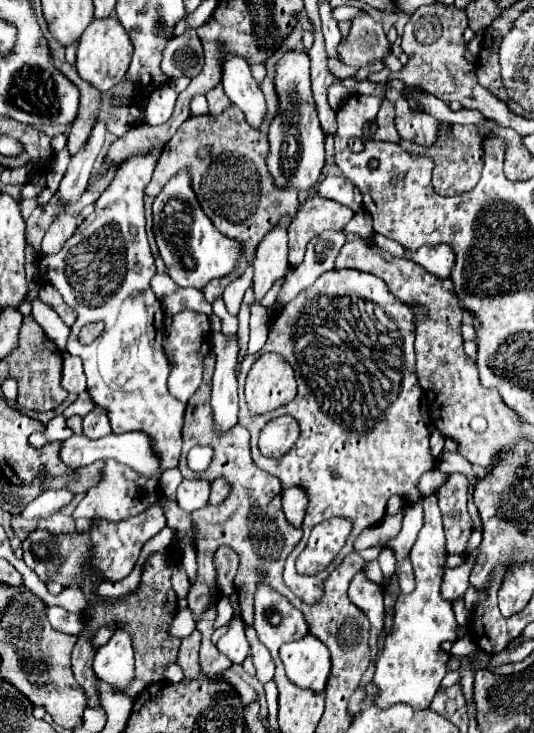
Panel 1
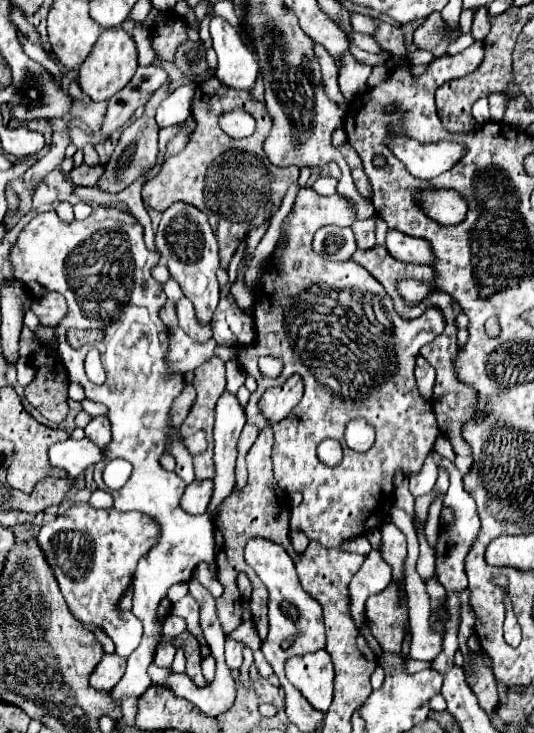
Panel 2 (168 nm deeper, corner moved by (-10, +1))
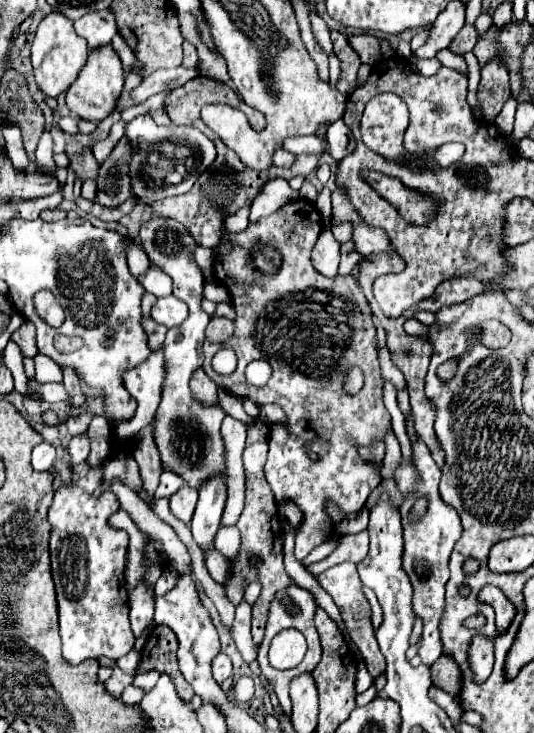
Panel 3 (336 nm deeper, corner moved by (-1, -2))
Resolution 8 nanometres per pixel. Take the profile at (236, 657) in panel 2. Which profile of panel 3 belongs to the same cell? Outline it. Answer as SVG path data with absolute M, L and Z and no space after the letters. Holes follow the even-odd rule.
M219 653L213 659L213 679L221 685L227 677L231 677L231 659L225 653Z

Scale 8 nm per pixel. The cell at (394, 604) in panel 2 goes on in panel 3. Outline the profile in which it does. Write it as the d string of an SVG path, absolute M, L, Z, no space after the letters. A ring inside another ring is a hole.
M339 563L327 571L323 571L319 577L317 577L317 583L333 597L335 605L339 607L339 613L341 613L341 619L345 625L345 631L349 633L351 641L359 647L363 659L365 659L365 667L369 671L369 675L373 679L377 679L379 675L385 673L385 659L379 651L379 645L377 645L377 639L373 635L373 627L371 627L371 607L369 607L369 601L365 599L361 585L359 575L357 573L357 567L354 563Z

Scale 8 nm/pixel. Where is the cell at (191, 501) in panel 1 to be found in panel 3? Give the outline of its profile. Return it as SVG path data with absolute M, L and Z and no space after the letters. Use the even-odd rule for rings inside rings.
M181 485L181 489L175 495L171 495L171 499L169 499L171 513L177 519L181 519L183 523L191 521L193 511L195 511L195 503L197 503L197 489L187 487L187 485Z

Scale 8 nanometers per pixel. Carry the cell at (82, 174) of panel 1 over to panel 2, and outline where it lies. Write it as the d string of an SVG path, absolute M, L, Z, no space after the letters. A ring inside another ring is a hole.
M140 66L130 84L108 100L108 112L100 128L104 140L110 140L112 134L120 130L120 126L124 126L130 116L148 102L148 96L152 96L152 92L160 88L166 78L166 70L158 66Z

